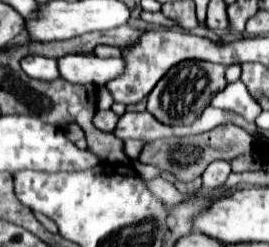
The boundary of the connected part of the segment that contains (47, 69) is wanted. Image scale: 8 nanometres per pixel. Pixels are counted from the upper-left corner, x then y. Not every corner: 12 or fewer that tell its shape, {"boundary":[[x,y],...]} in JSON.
{"boundary":[[29,54],[21,68],[29,78],[55,80],[59,68],[55,58]]}

